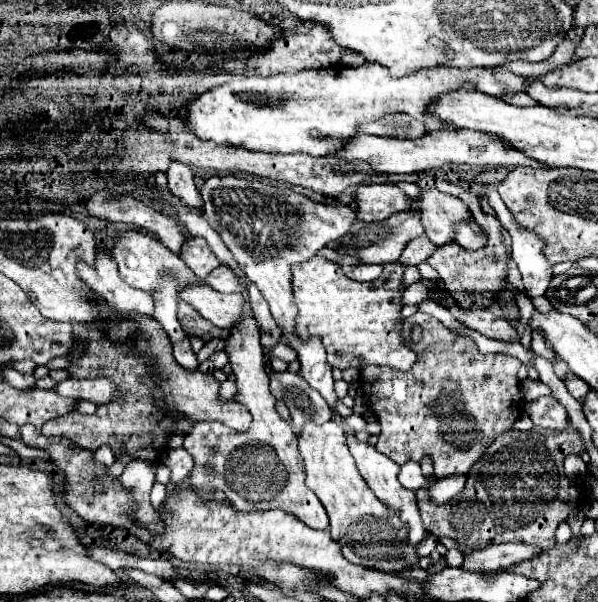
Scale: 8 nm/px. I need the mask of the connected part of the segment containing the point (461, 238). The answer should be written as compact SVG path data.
M459 224L455 242L459 242L465 250L479 250L479 248L483 248L487 244L487 236L485 234L475 234L469 226Z

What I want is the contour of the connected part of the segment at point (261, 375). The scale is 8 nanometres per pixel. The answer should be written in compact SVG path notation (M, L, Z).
M249 302L243 306L243 314L245 320L231 330L231 338L227 340L227 356L237 378L237 396L233 400L249 408L253 424L241 438L221 422L199 422L193 432L185 436L183 448L195 460L195 468L189 478L191 488L203 496L223 490L237 510L281 508L295 514L309 528L323 530L329 526L329 518L315 492L305 486L305 470L303 458L297 450L297 434L293 426L281 420L275 410L275 398L269 392L269 378L265 374L265 356L259 344L257 322L253 320Z

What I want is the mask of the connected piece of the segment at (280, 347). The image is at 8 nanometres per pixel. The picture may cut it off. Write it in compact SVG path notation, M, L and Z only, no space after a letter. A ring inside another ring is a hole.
M277 342L277 344L271 346L269 356L271 356L271 358L281 358L283 362L293 362L293 360L295 360L295 350L291 350L291 348L289 348L287 344L283 344L283 342Z

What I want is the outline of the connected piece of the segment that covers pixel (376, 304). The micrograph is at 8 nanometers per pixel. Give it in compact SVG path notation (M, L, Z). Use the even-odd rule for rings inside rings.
M315 256L293 266L293 294L299 308L297 330L301 336L319 334L327 348L327 360L335 368L391 366L395 370L411 370L417 354L405 346L401 336L401 294L403 272L407 264L387 262L383 272L373 282L355 282L347 278L341 266L333 260Z

